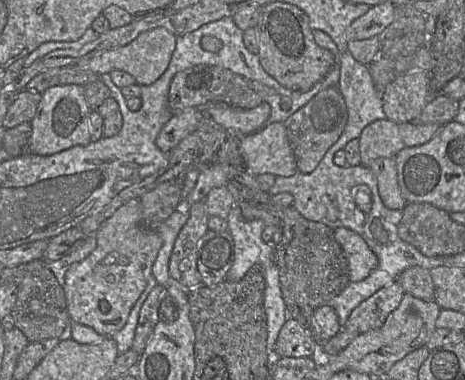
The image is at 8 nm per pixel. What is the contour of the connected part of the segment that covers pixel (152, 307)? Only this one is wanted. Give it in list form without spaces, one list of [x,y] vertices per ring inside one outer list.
[[[156,284],[141,307],[131,346],[140,356],[143,354],[154,328],[159,321],[158,310],[162,298],[167,295],[166,291],[166,287]]]

